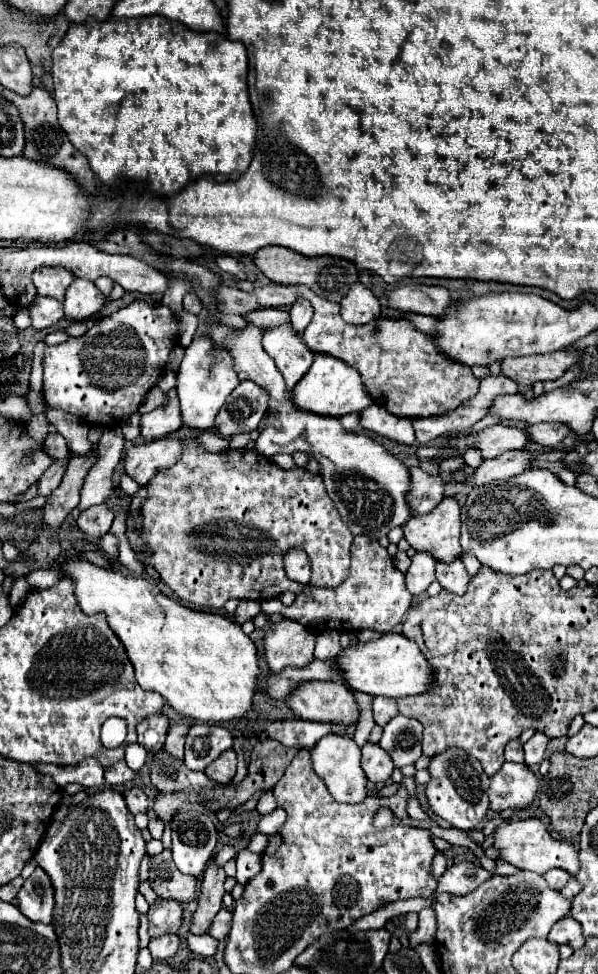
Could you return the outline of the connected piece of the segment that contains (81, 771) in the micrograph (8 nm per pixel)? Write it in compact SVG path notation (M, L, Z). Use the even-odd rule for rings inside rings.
M84 758L72 766L56 766L56 764L36 764L38 772L50 774L60 786L68 782L76 782L84 788L100 788L104 784L104 768L96 758Z

